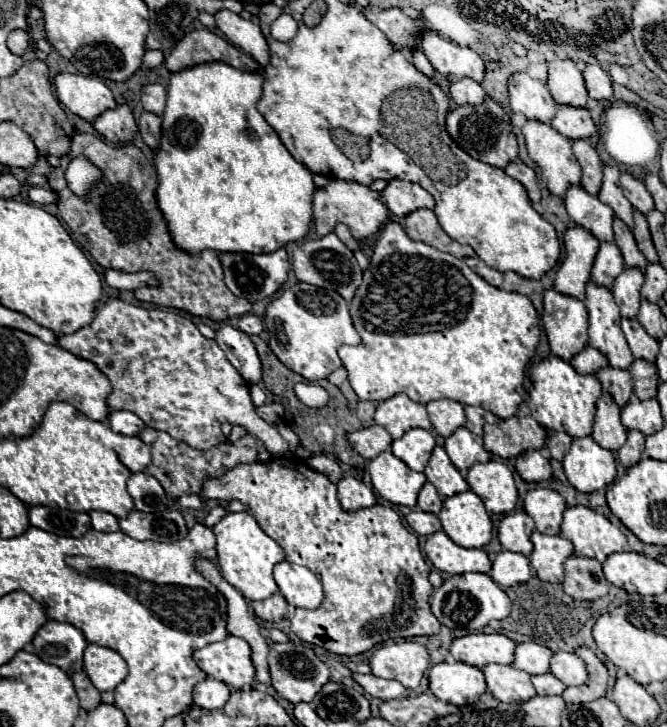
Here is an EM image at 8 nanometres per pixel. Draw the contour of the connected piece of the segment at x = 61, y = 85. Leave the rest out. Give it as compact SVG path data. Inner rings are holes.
M60 73L54 79L54 85L60 103L86 121L94 121L100 113L118 105L112 91L104 83L100 83L96 75Z

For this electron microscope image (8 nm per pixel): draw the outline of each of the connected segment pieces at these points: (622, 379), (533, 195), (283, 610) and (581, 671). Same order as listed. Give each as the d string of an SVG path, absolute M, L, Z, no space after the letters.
M604 367L596 373L596 377L602 383L602 389L612 395L612 399L618 407L624 407L628 403L628 399L632 395L632 375L630 375L630 371Z
M514 161L504 171L506 171L506 175L510 175L512 179L516 179L524 185L524 189L528 191L528 197L530 197L532 203L540 201L540 185L538 185L536 173L528 165L524 165L522 161Z
M274 593L272 597L262 601L252 601L250 607L254 609L256 617L260 617L262 621L280 621L288 617L288 603L280 593Z
M554 653L550 661L550 673L568 687L586 683L588 679L586 665L576 653Z

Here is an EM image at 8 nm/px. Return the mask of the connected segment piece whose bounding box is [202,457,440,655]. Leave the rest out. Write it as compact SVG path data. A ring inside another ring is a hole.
M274 457L266 463L256 461L234 467L220 477L206 477L202 497L214 501L242 501L262 531L284 549L288 563L304 565L320 577L324 585L324 601L320 607L314 611L298 609L294 617L290 617L290 629L302 641L320 645L336 655L358 655L388 639L436 635L440 631L440 621L430 611L430 597L434 593L428 581L430 567L420 553L416 535L402 525L400 515L392 507L376 503L366 509L344 511L336 497L336 485L298 457Z

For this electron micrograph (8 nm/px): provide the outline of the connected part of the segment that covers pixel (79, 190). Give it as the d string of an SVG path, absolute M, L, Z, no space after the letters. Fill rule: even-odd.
M74 159L65 176L67 181L72 181L72 191L76 195L86 195L88 187L96 181L96 167L92 167L92 163L84 163L84 159Z

